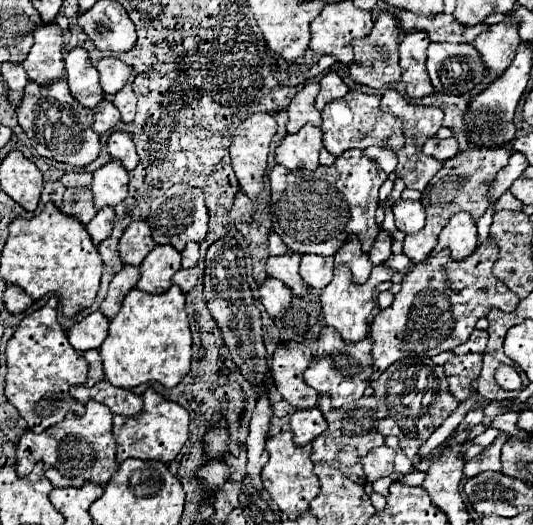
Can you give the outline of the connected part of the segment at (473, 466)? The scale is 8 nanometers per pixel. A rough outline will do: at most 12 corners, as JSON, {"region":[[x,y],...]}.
{"region":[[499,432],[495,442],[465,462],[465,476],[501,470],[501,446],[509,434]]}

